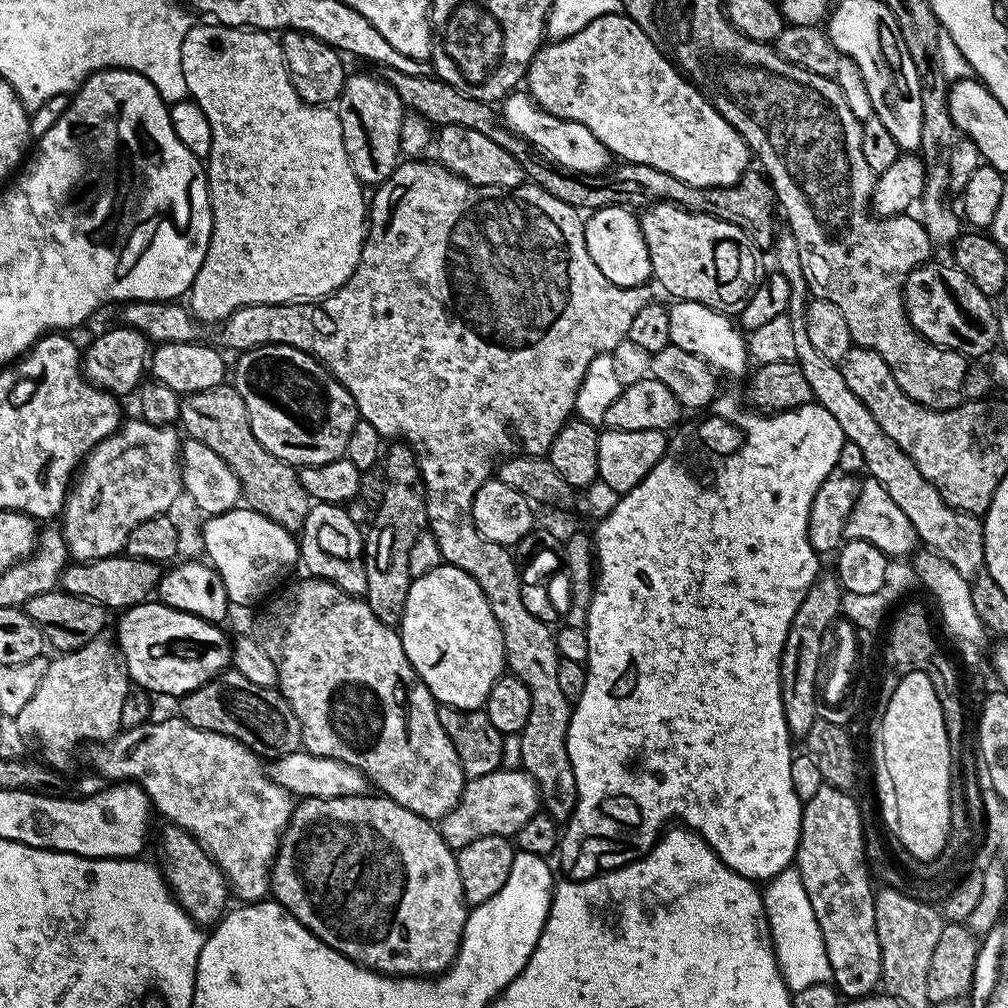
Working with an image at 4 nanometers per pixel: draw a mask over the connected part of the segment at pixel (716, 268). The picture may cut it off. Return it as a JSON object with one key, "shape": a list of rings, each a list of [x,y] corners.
{"shape":[[[657,202],[643,209],[638,219],[642,234],[646,238],[646,250],[650,252],[650,266],[655,283],[660,283],[672,298],[698,302],[702,306],[725,314],[739,314],[743,310],[758,285],[758,252],[748,233],[725,220],[698,214],[678,204],[667,202]]]}

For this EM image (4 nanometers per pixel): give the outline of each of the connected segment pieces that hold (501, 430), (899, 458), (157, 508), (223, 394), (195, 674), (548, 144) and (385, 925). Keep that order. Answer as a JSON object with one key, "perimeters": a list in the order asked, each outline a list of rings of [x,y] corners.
{"perimeters":[[[[405,159],[396,167],[394,174],[390,174],[388,181],[376,188],[373,202],[366,212],[366,235],[364,249],[360,252],[360,261],[354,274],[350,274],[348,281],[337,292],[332,292],[315,302],[255,304],[239,308],[219,325],[221,340],[219,343],[225,349],[233,348],[233,353],[236,354],[258,346],[285,344],[316,357],[339,384],[350,390],[359,419],[370,422],[370,426],[374,426],[374,430],[378,430],[382,438],[399,438],[416,453],[426,494],[427,531],[431,532],[432,537],[438,542],[441,561],[458,566],[458,570],[466,570],[466,574],[470,574],[470,578],[474,578],[474,582],[482,586],[482,594],[486,594],[486,602],[490,602],[490,610],[494,610],[494,618],[502,630],[507,671],[522,682],[526,682],[526,690],[530,690],[530,718],[526,718],[526,726],[519,732],[521,736],[519,767],[536,783],[543,811],[557,822],[567,822],[576,808],[577,797],[574,770],[570,766],[570,754],[566,750],[566,734],[570,726],[573,705],[558,686],[558,664],[561,655],[556,649],[556,637],[546,622],[534,618],[534,614],[526,610],[526,602],[522,602],[520,589],[521,565],[515,555],[505,545],[490,542],[490,538],[482,538],[482,534],[478,534],[472,517],[472,503],[474,494],[478,494],[481,486],[493,475],[492,459],[495,456],[500,456],[499,458],[544,456],[550,450],[556,435],[569,420],[573,419],[578,386],[582,386],[582,378],[586,378],[586,366],[590,366],[594,358],[612,353],[623,340],[627,340],[630,322],[634,322],[642,306],[653,303],[654,296],[651,287],[643,284],[629,288],[614,286],[614,282],[610,282],[610,278],[606,278],[606,274],[602,274],[602,270],[594,266],[594,258],[590,258],[590,250],[586,250],[584,220],[581,213],[566,202],[562,202],[562,198],[554,198],[554,194],[542,190],[531,182],[519,184],[516,188],[468,184],[462,177],[455,176],[448,168],[442,167],[439,162],[429,160]]],[[[784,230],[777,235],[775,252],[775,267],[785,276],[792,291],[787,315],[792,317],[794,326],[795,361],[802,366],[802,374],[806,374],[813,401],[821,404],[837,420],[838,426],[842,426],[845,440],[854,442],[854,446],[862,449],[867,475],[882,482],[886,494],[890,494],[890,498],[902,510],[902,514],[910,518],[910,526],[914,526],[917,541],[944,558],[950,566],[958,570],[959,574],[969,578],[977,576],[984,568],[984,525],[981,517],[951,508],[942,498],[942,494],[938,494],[938,490],[934,490],[934,486],[926,482],[926,478],[922,478],[918,466],[910,462],[910,458],[900,449],[898,442],[886,436],[886,430],[878,426],[874,414],[870,414],[870,410],[862,406],[858,394],[854,394],[854,390],[850,390],[850,385],[846,383],[846,378],[842,378],[840,365],[830,362],[830,358],[818,354],[818,350],[810,346],[810,334],[806,334],[804,321],[804,310],[810,293],[802,270],[802,258],[798,254],[798,246],[791,232]]],[[[141,418],[125,419],[114,434],[84,457],[62,513],[62,531],[73,561],[121,555],[134,526],[167,513],[170,502],[182,491],[181,443],[181,433],[175,427],[151,425]]],[[[225,382],[210,390],[187,393],[180,401],[178,424],[185,433],[188,431],[187,435],[191,439],[210,446],[210,450],[214,450],[214,454],[221,456],[226,462],[226,466],[230,466],[230,470],[234,470],[240,483],[243,503],[247,507],[272,519],[278,526],[284,527],[290,533],[299,533],[300,529],[304,527],[306,514],[310,507],[310,497],[302,486],[300,473],[293,465],[274,458],[274,454],[270,454],[270,450],[266,450],[266,446],[262,446],[262,442],[258,442],[258,438],[254,438],[254,430],[250,430],[250,414],[246,414],[246,402],[242,402],[242,394],[238,394],[236,387]]],[[[159,602],[136,604],[133,608],[123,609],[120,621],[116,624],[115,643],[118,645],[128,671],[128,679],[137,689],[149,694],[161,692],[164,696],[184,697],[187,692],[198,690],[215,676],[219,676],[232,664],[233,641],[223,631],[221,625],[211,624],[208,620],[198,618],[194,614],[186,614],[182,610],[174,610]]],[[[516,90],[509,93],[503,101],[500,114],[509,131],[522,137],[533,149],[542,152],[556,164],[566,166],[572,172],[579,172],[581,175],[601,175],[612,163],[611,152],[606,150],[602,142],[590,133],[582,123],[570,122],[566,119],[559,119],[556,115],[542,110],[536,105],[527,91]]],[[[365,794],[363,796],[343,796],[342,798],[304,798],[293,807],[288,829],[280,839],[280,848],[276,852],[276,861],[272,863],[271,895],[277,904],[281,904],[295,920],[306,926],[326,946],[338,950],[346,958],[373,972],[386,976],[419,976],[435,978],[441,972],[448,971],[460,949],[464,927],[468,921],[469,905],[464,898],[462,878],[458,874],[456,852],[442,838],[439,827],[431,820],[423,820],[418,814],[398,806],[398,802],[383,794]]]]}

